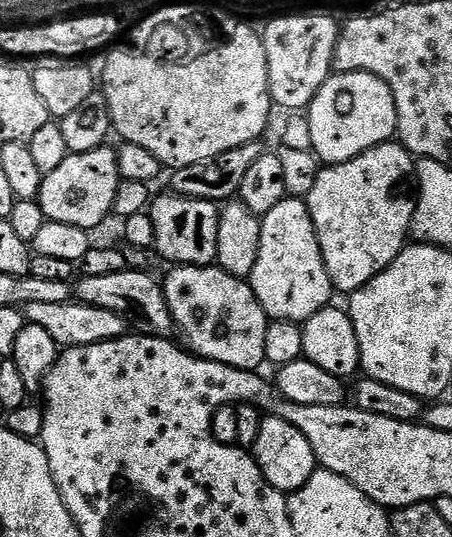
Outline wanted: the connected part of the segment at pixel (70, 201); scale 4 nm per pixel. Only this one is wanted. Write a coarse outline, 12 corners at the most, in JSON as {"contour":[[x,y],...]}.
{"contour":[[105,145],[44,176],[45,220],[91,232],[122,182]]}

